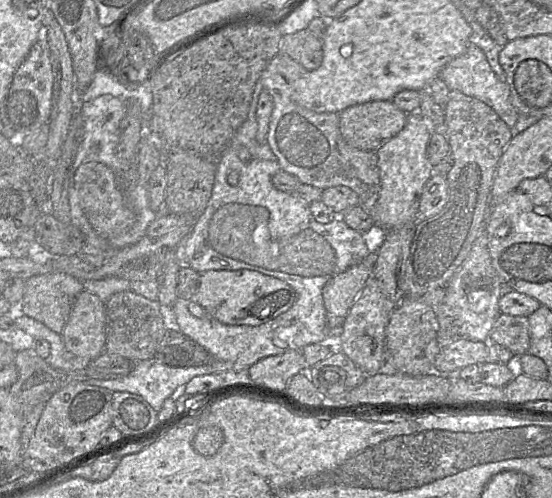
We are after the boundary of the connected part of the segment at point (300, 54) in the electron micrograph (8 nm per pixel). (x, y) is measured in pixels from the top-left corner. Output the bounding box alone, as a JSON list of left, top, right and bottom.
[279,29,323,71]

